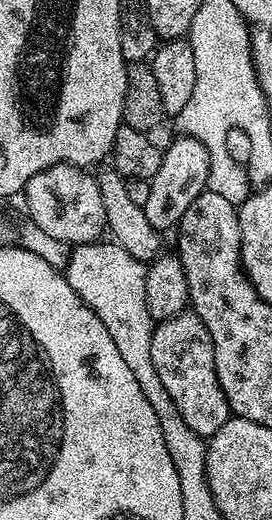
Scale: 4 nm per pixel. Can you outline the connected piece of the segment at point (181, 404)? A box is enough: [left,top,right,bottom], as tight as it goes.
[152,313,232,437]

